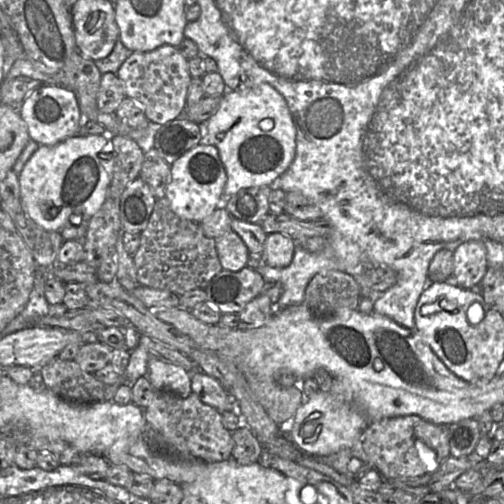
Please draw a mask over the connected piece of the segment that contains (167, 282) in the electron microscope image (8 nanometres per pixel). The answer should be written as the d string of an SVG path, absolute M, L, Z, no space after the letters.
M165 197L155 202L148 224L140 233L140 244L133 262L140 285L170 291L178 296L190 290L205 289L223 270L215 239L207 237L199 223L177 216Z

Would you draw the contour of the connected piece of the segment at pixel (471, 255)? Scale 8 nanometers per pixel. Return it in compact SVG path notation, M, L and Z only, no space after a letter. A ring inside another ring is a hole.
M467 241L453 251L453 278L458 286L465 289L480 286L487 269L487 253L483 243Z

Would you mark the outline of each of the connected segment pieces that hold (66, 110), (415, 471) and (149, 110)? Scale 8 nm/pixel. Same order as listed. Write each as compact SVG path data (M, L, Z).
M44 84L32 91L17 108L27 125L31 140L51 146L76 136L81 126L82 113L74 92L60 85Z
M418 415L396 416L370 421L361 440L364 451L374 469L380 473L384 480L400 477L414 478L436 471L440 464L450 456L448 426L434 424Z
M162 45L152 51L132 52L116 75L124 85L125 96L142 107L150 122L164 125L184 115L192 76L188 60L177 47Z

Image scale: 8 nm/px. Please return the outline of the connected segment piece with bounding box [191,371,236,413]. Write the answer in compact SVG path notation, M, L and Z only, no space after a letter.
M196 371L191 377L192 392L221 413L236 409L235 400L222 384L214 377L203 371Z

